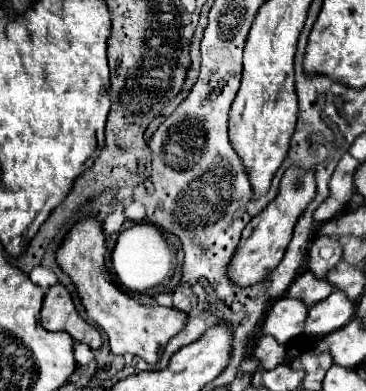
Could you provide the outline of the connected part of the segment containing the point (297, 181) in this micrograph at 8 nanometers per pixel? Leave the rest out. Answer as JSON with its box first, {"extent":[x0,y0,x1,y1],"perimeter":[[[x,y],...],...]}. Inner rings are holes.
{"extent":[228,168,316,288],"perimeter":[[[288,168],[286,174],[280,180],[280,192],[278,196],[258,214],[250,220],[250,224],[244,228],[240,244],[232,256],[232,260],[228,262],[228,278],[240,286],[240,288],[248,288],[254,286],[262,280],[266,280],[266,276],[280,264],[284,250],[292,238],[292,230],[294,224],[298,220],[298,216],[302,214],[302,210],[308,206],[308,202],[314,198],[316,194],[316,182],[312,172],[302,172],[298,168]]]}

